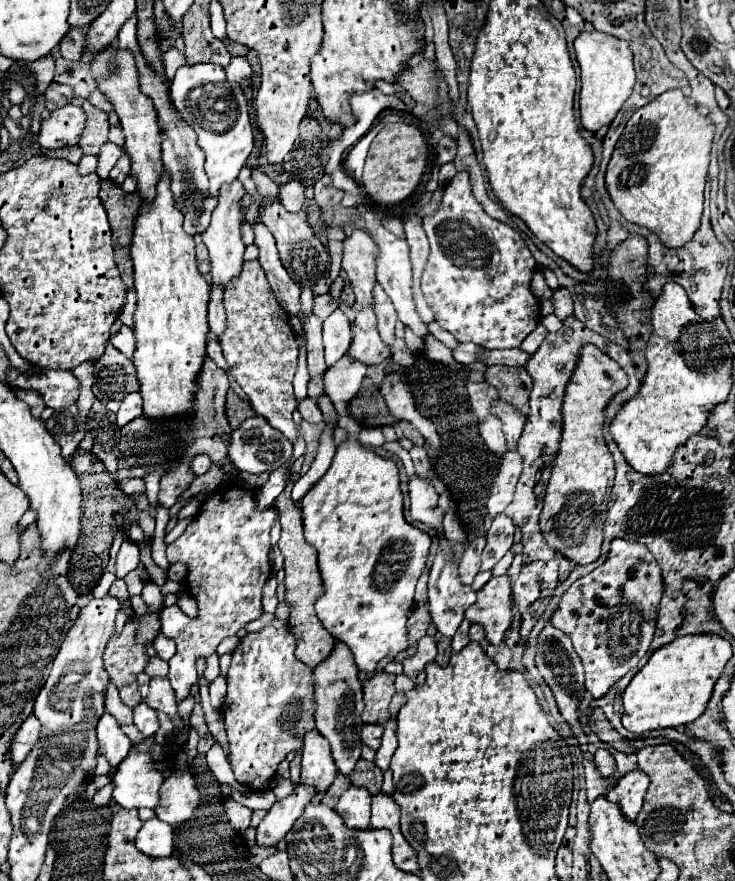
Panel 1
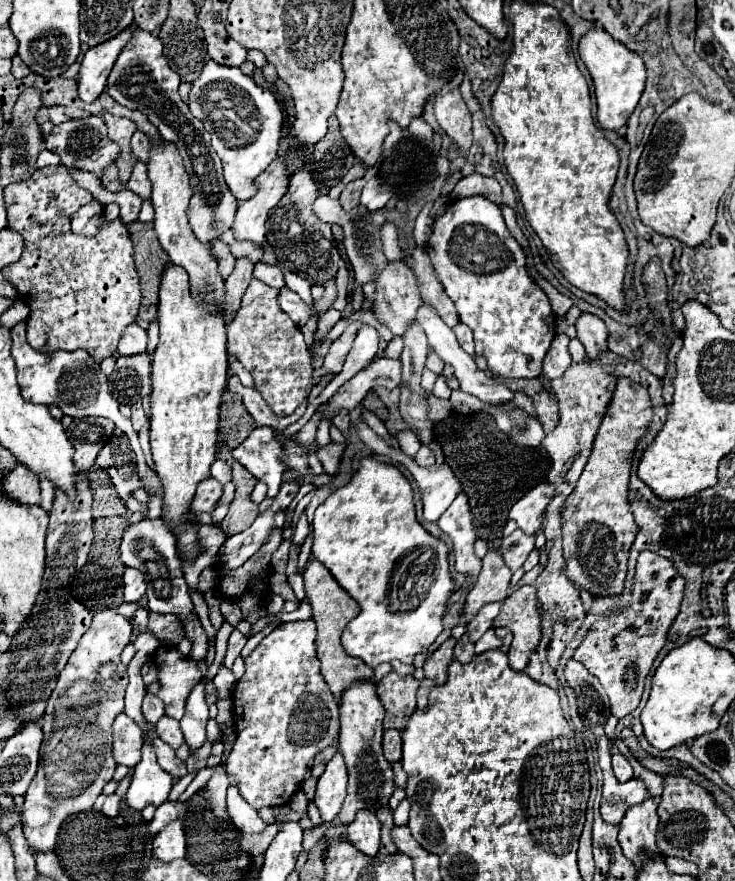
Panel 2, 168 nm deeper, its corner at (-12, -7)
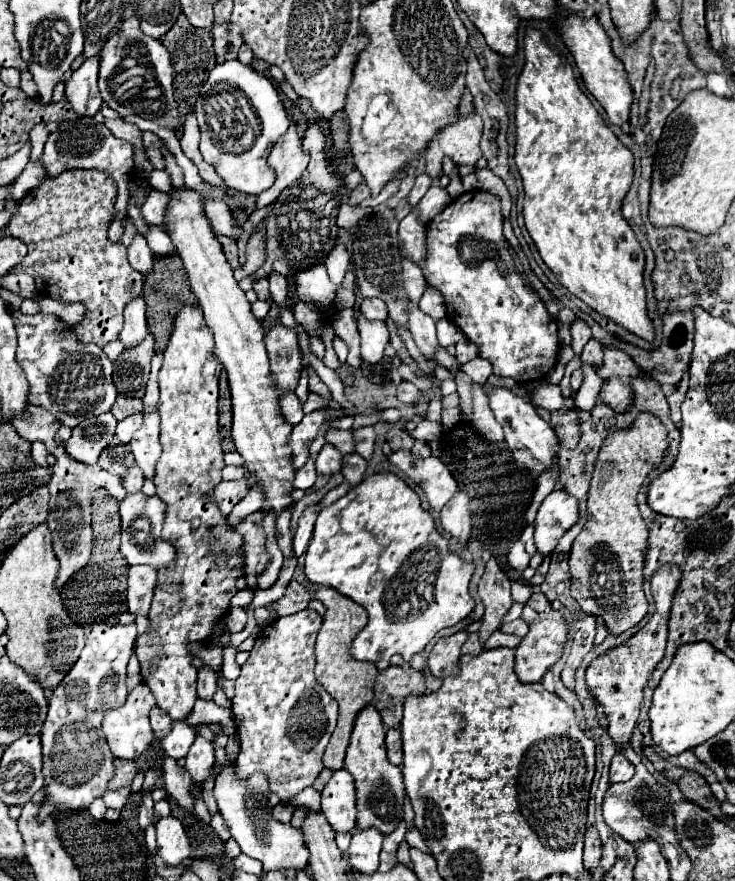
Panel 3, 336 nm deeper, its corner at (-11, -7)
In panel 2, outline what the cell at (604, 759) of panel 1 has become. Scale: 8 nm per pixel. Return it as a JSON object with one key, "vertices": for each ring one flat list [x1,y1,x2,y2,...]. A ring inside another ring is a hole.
{"vertices":[[615,753,615,755,613,755,613,771,615,771,615,777,617,777,621,783,625,783,627,779,633,777,633,769,631,769,629,761,627,761,621,753]]}

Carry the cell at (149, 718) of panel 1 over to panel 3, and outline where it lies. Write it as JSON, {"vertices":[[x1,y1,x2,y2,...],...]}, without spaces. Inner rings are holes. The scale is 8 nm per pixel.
{"vertices":[[174,721,172,731,160,741,160,747,168,757,182,759,182,757,186,757,188,749,192,747,194,739,196,739,196,729,194,727,186,725,184,721]]}

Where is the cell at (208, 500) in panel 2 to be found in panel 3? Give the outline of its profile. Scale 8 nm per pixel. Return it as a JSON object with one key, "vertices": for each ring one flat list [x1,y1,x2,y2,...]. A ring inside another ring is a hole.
{"vertices":[[244,477,244,481,222,481,212,499,220,505,220,511,224,511,224,515,230,515,234,505,238,501,242,501,250,491,250,485,248,485,248,477]]}

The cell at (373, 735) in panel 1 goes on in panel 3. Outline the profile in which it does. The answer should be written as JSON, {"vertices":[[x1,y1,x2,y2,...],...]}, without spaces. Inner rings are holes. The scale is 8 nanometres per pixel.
{"vertices":[[388,729,386,749,388,749,388,761,392,765,402,765,402,739,400,739,398,729]]}

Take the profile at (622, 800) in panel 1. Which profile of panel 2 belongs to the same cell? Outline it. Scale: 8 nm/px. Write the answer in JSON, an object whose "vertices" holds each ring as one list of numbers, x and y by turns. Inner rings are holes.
{"vertices":[[649,797,625,813,625,819,619,823,619,845,627,859,637,863,641,851,657,853,655,831,657,831,657,801]]}

